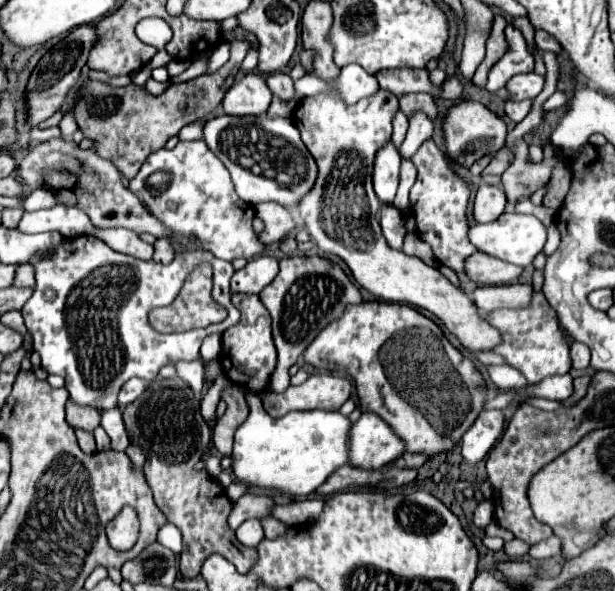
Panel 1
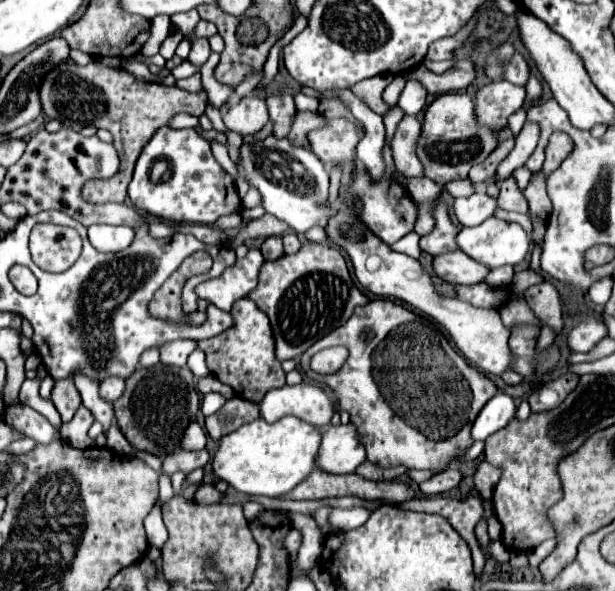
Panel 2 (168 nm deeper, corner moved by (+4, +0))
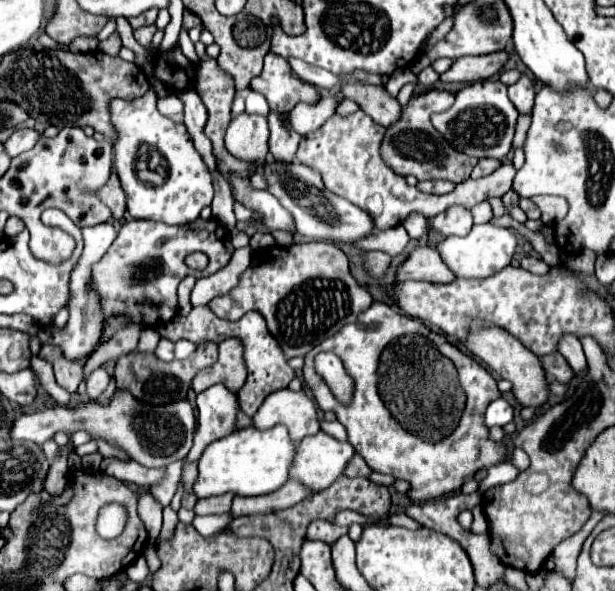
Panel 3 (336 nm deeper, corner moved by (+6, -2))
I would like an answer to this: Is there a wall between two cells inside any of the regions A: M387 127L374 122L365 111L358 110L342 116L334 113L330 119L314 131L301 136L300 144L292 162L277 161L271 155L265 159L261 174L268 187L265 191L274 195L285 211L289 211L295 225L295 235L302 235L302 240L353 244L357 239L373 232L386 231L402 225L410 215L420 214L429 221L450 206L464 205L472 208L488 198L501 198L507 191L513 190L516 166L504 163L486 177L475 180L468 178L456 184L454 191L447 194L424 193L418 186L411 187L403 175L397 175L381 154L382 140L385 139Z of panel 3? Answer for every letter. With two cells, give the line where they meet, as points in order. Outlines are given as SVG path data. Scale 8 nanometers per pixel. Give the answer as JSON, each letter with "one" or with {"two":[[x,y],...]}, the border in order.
{"A":{"two":[[295,160],[315,169],[327,188],[364,210],[370,217],[373,231]]}}

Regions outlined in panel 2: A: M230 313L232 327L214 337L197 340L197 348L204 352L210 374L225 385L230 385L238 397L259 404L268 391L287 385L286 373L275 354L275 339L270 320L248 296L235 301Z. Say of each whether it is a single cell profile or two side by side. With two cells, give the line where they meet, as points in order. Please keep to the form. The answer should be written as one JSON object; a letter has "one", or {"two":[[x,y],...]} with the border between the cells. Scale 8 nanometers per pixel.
{"A":"one"}

